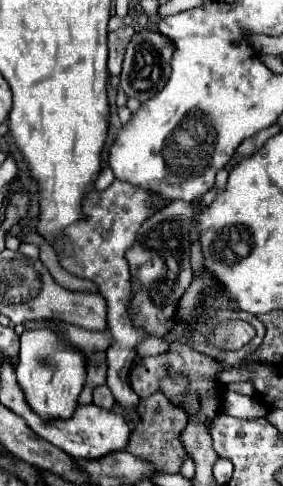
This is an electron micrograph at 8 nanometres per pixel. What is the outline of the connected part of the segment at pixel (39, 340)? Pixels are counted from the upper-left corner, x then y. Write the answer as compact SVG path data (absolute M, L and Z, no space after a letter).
M30 330L20 336L20 356L16 380L24 392L28 406L44 420L72 418L78 406L78 394L86 380L86 364L80 350L66 344L56 330Z

